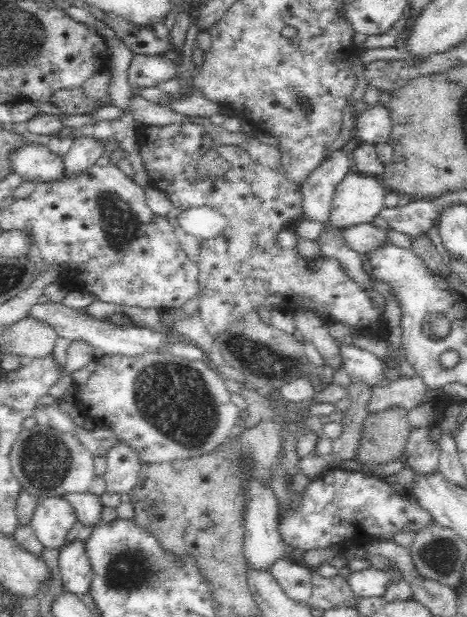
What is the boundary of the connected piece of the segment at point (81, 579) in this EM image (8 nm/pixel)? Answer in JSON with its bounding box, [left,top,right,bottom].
[57,538,92,596]

